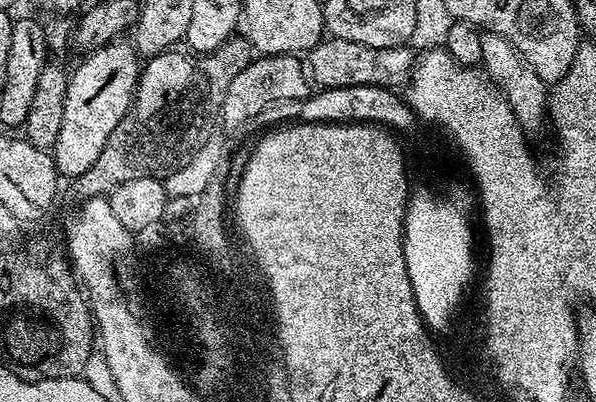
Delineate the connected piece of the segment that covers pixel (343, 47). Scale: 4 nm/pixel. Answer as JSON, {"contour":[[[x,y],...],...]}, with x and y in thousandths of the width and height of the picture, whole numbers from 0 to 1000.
{"contour":[[[545,95],[539,107],[518,122],[515,179],[534,221],[607,209],[666,224],[693,187],[696,139],[693,149],[690,122],[691,117],[686,114],[631,119],[629,114],[609,114],[602,104],[582,104],[576,95]]]}

